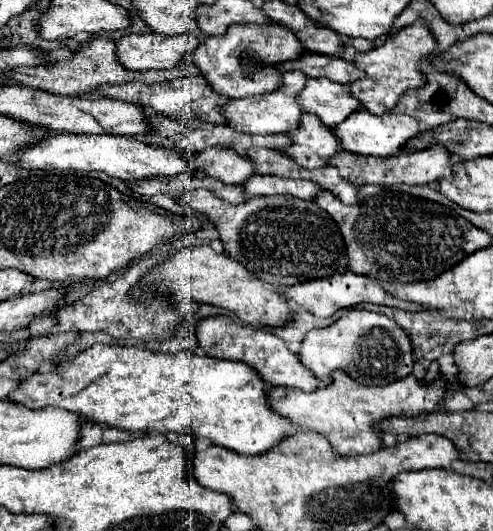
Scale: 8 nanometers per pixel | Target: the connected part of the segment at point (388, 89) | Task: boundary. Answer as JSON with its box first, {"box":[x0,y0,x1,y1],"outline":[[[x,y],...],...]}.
{"box":[350,18,436,114],"outline":[[[418,18],[412,26],[402,28],[398,34],[386,38],[382,44],[374,46],[372,50],[356,54],[354,66],[364,70],[366,76],[350,84],[352,96],[356,96],[362,102],[362,106],[372,114],[384,114],[392,110],[406,90],[424,86],[424,76],[420,74],[418,64],[420,64],[420,58],[434,52],[434,48],[436,48],[436,40],[432,32],[426,28],[426,22]]]}

